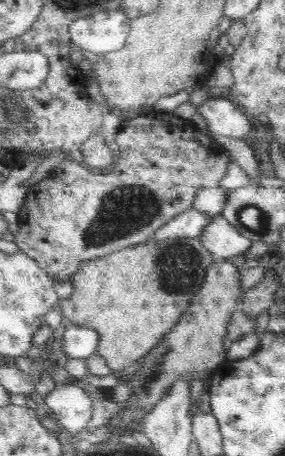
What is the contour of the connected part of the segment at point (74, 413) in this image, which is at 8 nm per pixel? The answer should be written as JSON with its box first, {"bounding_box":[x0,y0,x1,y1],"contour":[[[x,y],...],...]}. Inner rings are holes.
{"bounding_box":[44,378,91,439],"contour":[[[72,378],[58,384],[44,398],[44,403],[50,412],[57,414],[59,423],[74,439],[77,439],[79,431],[86,429],[91,419],[91,397],[77,385],[77,379]]]}

